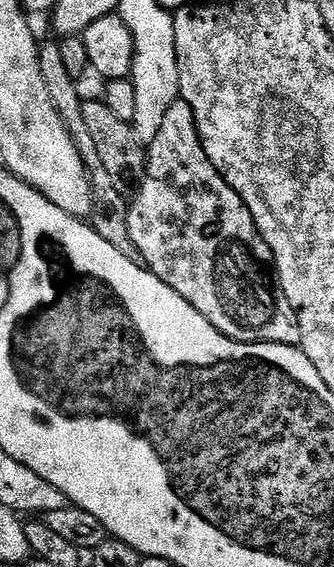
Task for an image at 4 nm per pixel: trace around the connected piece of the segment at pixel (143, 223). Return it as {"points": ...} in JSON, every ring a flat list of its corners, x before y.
{"points":[[183,100,172,102,166,116,162,116,162,126,158,128,154,140,146,148,147,162,144,166,144,175,140,178,138,189,135,191,135,194,137,193,136,199,133,200,132,198,128,202,126,224,129,225,130,240,133,241,133,246,137,249,139,261,147,266,154,276,158,276,158,280,162,280,170,289,176,290,178,296,182,296,182,300,189,302,199,314,206,316,206,320,210,320,210,324,214,324,214,328,226,337,239,342,265,342,266,344,299,346,302,340,302,328,298,328,298,316,294,316,294,308,290,308,290,300,286,300,286,292,282,292,282,284,276,274,274,256,270,252,266,240,258,232,258,228,254,224,246,204,238,196,238,192,234,192,234,188,230,188,226,179,221,174,216,173,214,164,201,156,203,153,200,133,196,130,194,112,190,108,190,104,186,104]]}

